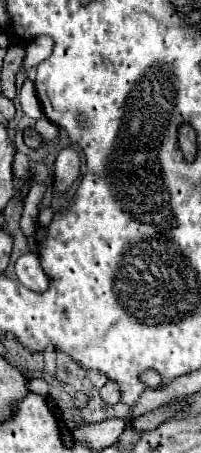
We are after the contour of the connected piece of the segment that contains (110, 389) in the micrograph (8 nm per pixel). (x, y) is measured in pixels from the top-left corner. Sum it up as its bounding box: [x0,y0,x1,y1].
[100,382,120,404]

